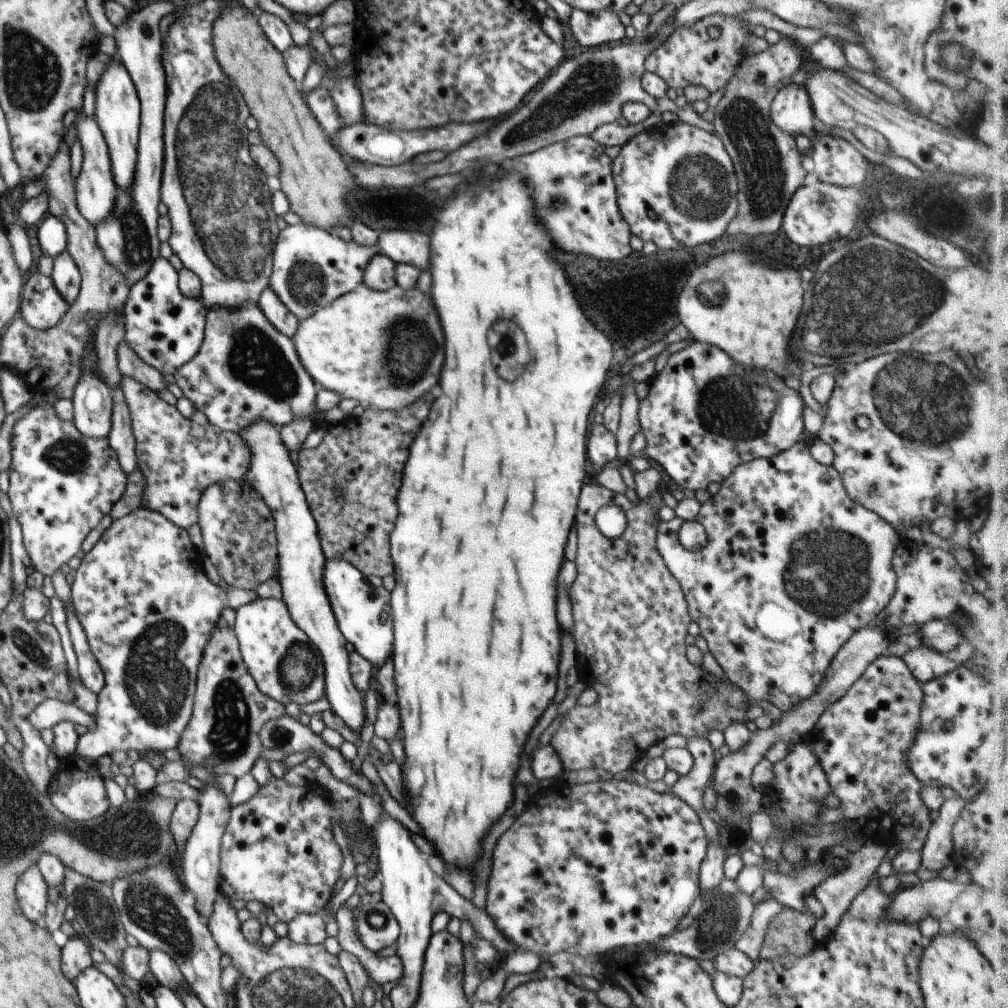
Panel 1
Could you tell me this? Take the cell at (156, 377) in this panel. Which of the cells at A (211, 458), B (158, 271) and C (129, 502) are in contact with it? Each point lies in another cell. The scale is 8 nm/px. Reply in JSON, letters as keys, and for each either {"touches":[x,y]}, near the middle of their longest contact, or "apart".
{"A":{"touches":[139,383]},"B":{"touches":[141,358]},"C":"apart"}

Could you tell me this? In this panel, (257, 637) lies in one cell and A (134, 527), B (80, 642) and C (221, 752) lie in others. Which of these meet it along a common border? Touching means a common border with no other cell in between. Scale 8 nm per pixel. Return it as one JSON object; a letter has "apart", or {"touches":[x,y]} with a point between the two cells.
{"A":{"touches":[247,603]},"B":"apart","C":{"touches":[251,675]}}

